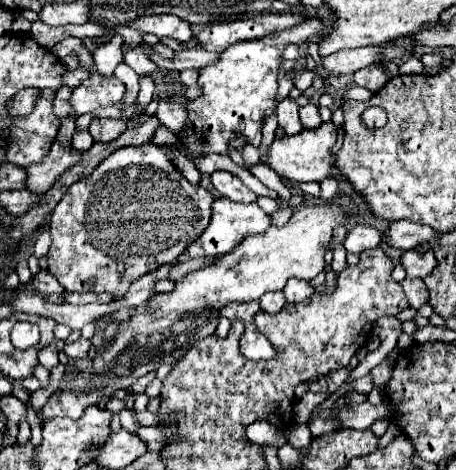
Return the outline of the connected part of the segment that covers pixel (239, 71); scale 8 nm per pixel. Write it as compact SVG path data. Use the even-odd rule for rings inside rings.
M304 19L288 31L266 35L262 39L234 43L220 53L220 59L216 63L200 67L196 83L202 93L196 99L188 99L188 127L184 131L176 131L176 137L180 139L178 145L166 147L184 147L190 151L192 157L208 153L226 155L230 149L240 151L246 143L258 147L262 139L260 129L264 119L276 107L274 95L284 47L288 43L300 45L312 41L314 37L322 35L322 27L324 25L318 19Z

